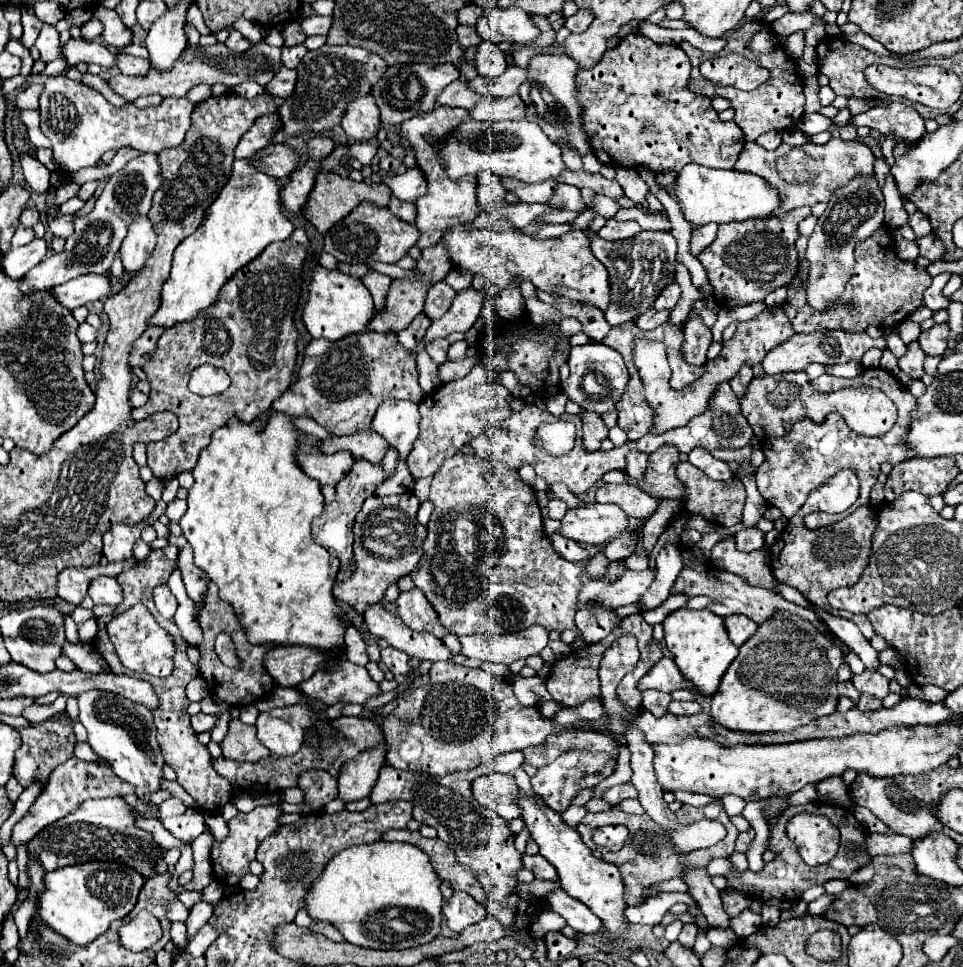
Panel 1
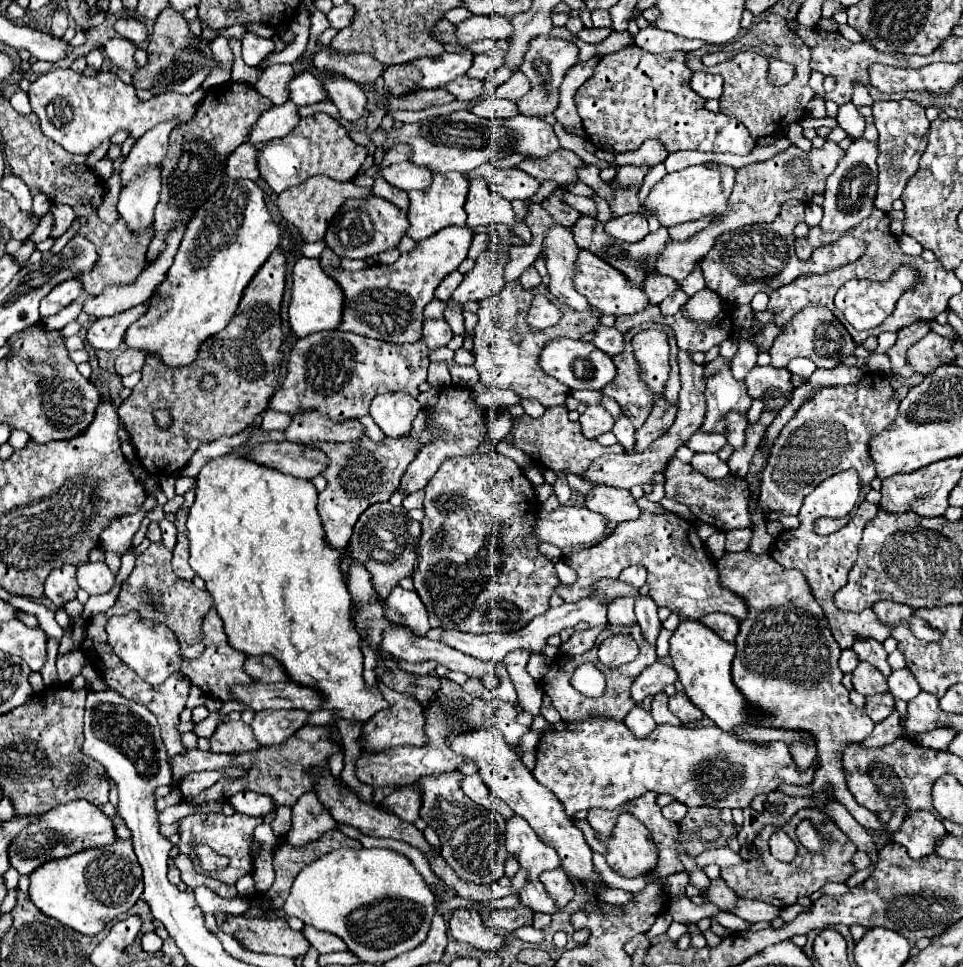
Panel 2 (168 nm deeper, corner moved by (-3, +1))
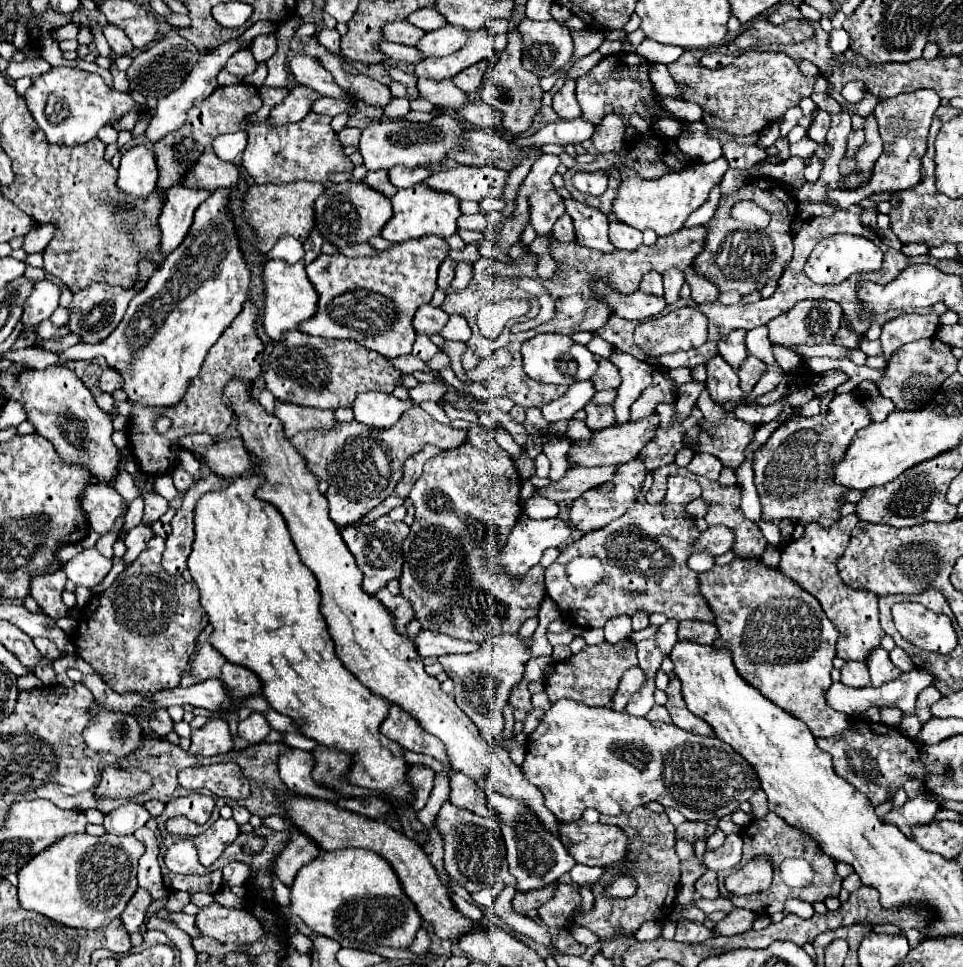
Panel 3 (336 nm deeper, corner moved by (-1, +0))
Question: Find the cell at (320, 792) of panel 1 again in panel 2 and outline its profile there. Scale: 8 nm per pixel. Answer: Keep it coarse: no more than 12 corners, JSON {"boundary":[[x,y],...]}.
{"boundary":[[309,791],[293,807],[287,841],[303,847],[335,827]]}

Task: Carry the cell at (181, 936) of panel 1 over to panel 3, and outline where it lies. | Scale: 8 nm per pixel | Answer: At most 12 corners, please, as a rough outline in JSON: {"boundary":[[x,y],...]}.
{"boundary":[[139,888],[121,920],[131,934],[145,922],[151,894]]}

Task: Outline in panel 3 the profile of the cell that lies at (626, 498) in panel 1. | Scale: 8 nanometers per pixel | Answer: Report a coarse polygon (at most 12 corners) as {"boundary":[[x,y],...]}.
{"boundary":[[643,458],[571,504],[571,524],[599,530],[625,514],[641,492]]}

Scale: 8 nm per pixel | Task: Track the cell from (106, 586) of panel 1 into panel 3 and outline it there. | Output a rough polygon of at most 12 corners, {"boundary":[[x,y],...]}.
{"boundary":[[97,548],[71,558],[63,570],[75,586],[91,590],[111,570]]}

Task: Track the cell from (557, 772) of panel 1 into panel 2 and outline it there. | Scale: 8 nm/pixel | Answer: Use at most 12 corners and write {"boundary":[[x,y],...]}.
{"boundary":[[549,723],[533,777],[569,819],[647,791],[747,807],[807,785],[781,741]]}

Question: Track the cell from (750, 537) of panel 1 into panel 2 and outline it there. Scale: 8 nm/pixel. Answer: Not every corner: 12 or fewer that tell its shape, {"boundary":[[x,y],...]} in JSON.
{"boundary":[[751,529],[725,533],[725,551],[745,551]]}

